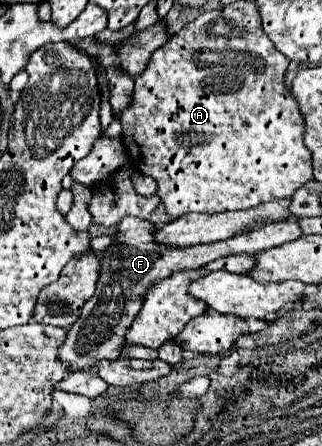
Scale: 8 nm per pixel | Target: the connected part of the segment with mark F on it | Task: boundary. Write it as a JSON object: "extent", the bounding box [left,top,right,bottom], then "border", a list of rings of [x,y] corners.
{"extent":[60,218,300,370],"border":[[[124,218],[118,224],[116,234],[112,236],[114,242],[100,256],[100,274],[96,282],[96,292],[84,304],[88,306],[88,314],[84,318],[78,318],[76,324],[68,330],[66,344],[60,350],[62,362],[66,362],[72,370],[94,368],[94,362],[102,358],[118,358],[120,348],[126,342],[126,332],[130,330],[134,316],[138,316],[138,312],[142,310],[142,304],[150,286],[156,286],[158,282],[170,278],[178,270],[202,268],[224,256],[256,254],[272,246],[298,240],[300,226],[294,220],[286,220],[286,222],[276,222],[270,226],[260,226],[260,228],[236,234],[234,238],[228,238],[228,240],[184,246],[184,248],[162,246],[154,240],[154,234],[156,234],[156,228],[148,220]]]}

